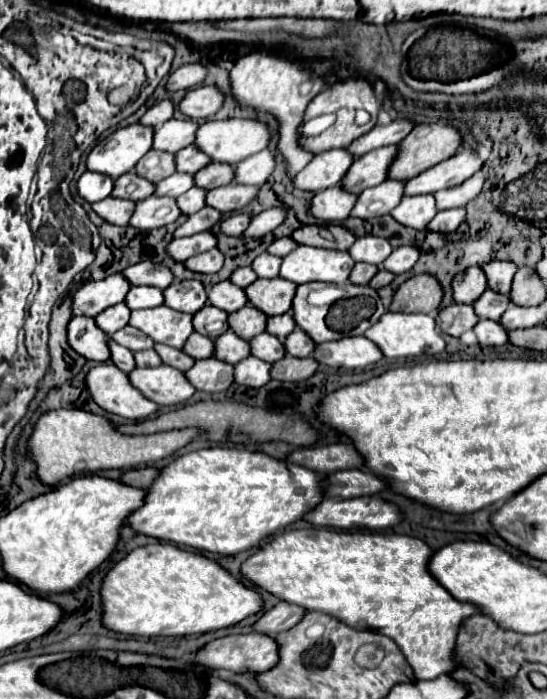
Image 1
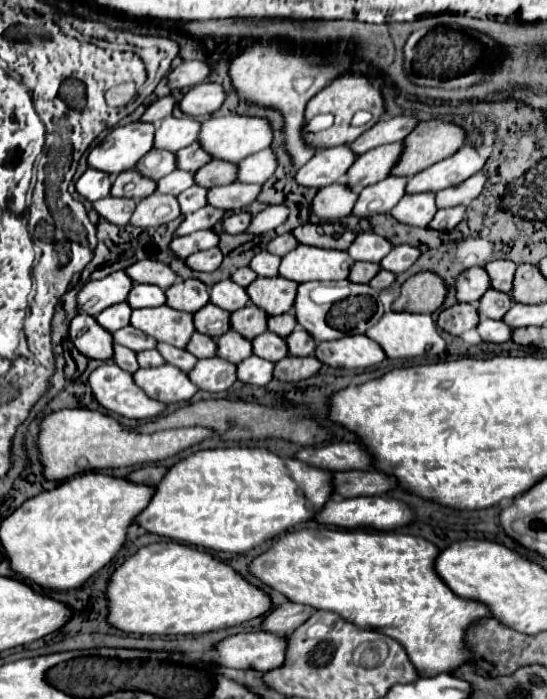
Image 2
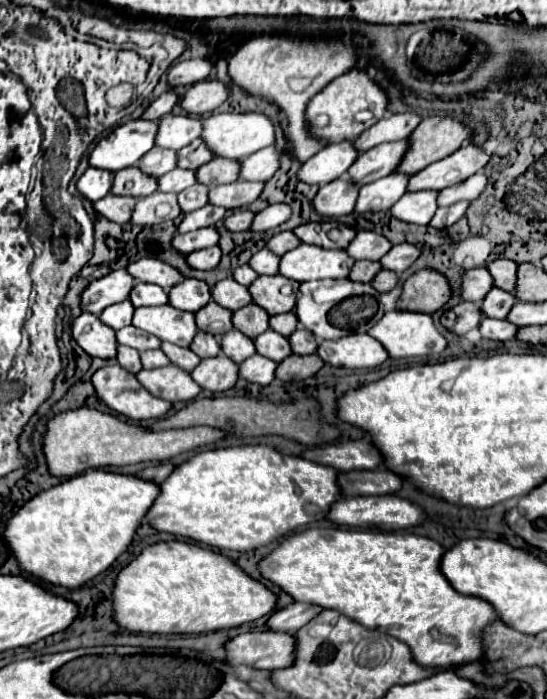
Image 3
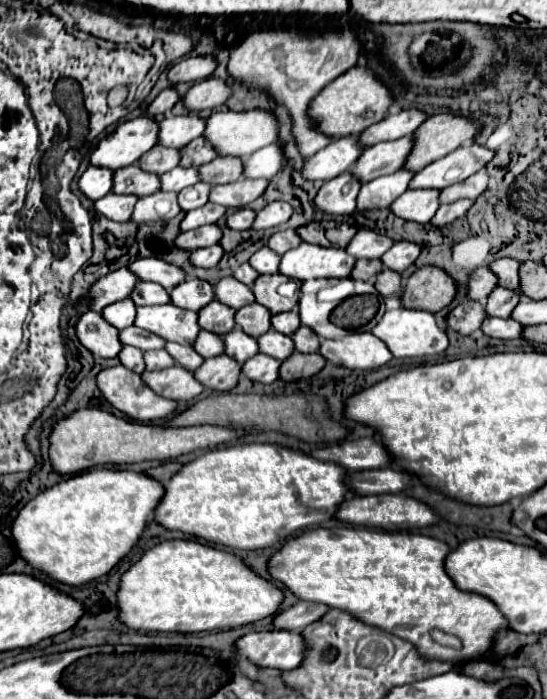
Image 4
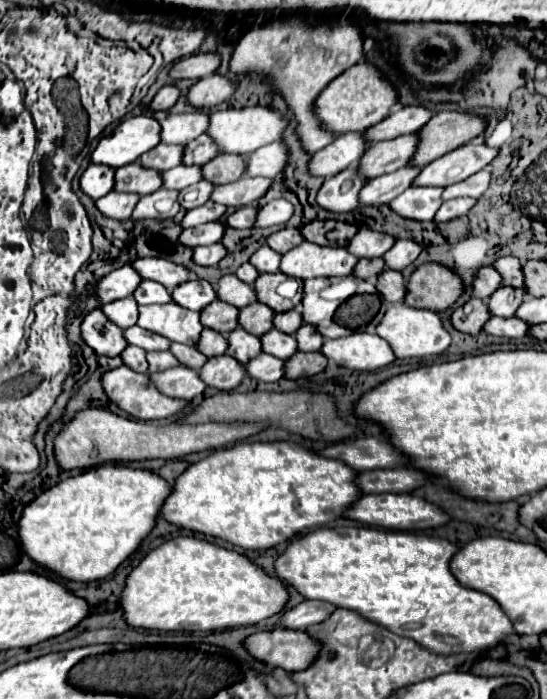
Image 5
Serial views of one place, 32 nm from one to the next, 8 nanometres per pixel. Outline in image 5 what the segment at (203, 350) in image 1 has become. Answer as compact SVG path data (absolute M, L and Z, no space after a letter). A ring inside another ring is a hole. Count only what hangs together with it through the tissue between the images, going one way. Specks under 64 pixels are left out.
M204 328L202 336L200 336L200 344L198 344L200 352L204 352L208 358L212 356L220 356L228 350L228 340L224 334L216 332L216 330L210 330L210 328Z

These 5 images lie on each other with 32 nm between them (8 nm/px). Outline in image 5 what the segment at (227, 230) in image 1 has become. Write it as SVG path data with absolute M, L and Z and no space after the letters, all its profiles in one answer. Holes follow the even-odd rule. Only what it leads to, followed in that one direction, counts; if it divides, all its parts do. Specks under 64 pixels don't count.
M244 206L244 208L238 208L234 214L230 214L226 222L232 228L252 228L256 222L256 216L258 216L258 210L254 206Z

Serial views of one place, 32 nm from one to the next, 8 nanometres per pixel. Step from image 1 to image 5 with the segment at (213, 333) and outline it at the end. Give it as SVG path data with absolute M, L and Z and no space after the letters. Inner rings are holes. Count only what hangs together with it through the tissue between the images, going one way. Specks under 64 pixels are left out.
M214 300L202 310L202 324L222 334L230 334L238 328L238 314L240 310L236 310L236 306L226 304L222 300Z

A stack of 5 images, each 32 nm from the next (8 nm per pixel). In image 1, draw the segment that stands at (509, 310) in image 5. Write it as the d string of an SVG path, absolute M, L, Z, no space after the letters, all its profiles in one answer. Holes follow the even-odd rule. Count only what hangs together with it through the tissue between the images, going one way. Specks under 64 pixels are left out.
M486 290L476 302L474 302L474 308L476 308L476 314L480 318L488 318L488 320L500 320L500 316L506 312L510 304L510 298L504 296L504 294L498 294L498 292L492 292L492 290Z

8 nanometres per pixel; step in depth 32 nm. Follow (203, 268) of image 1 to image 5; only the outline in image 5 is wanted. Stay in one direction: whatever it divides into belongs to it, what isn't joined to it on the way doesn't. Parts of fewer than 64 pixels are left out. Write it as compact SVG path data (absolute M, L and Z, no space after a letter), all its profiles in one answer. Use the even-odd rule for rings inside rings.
M216 242L216 244L210 244L210 246L196 246L194 248L194 260L200 266L216 266L226 254L228 254L228 250L224 248L222 242Z

